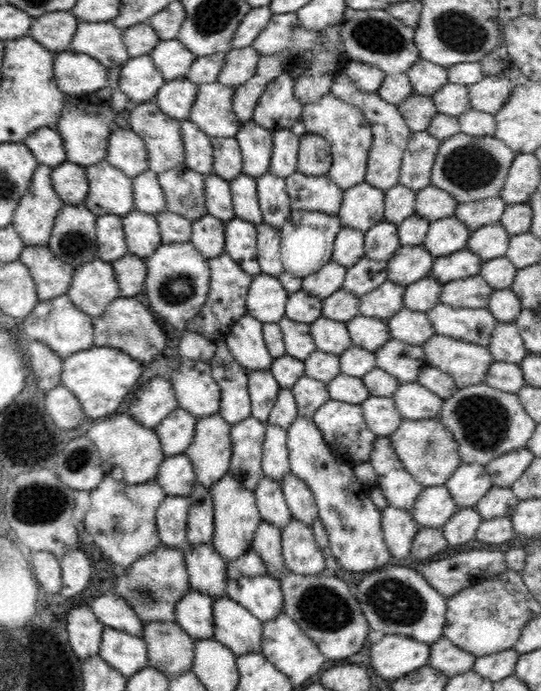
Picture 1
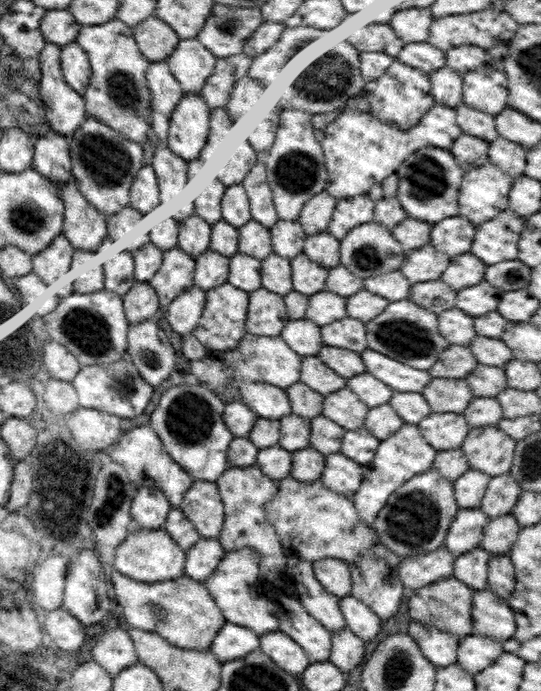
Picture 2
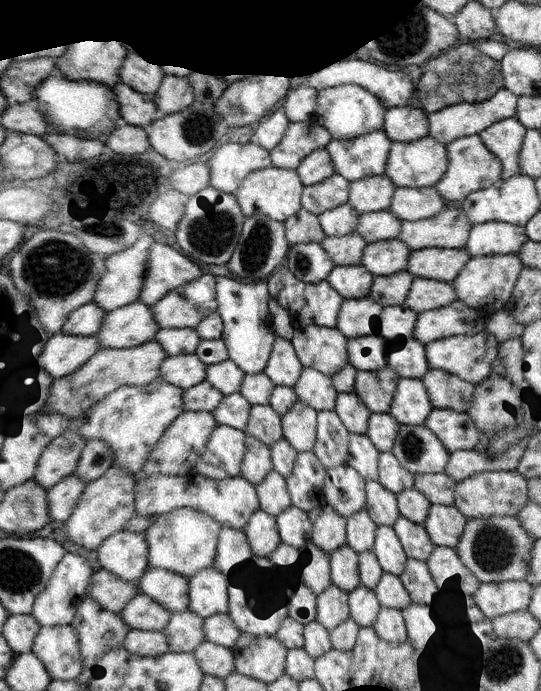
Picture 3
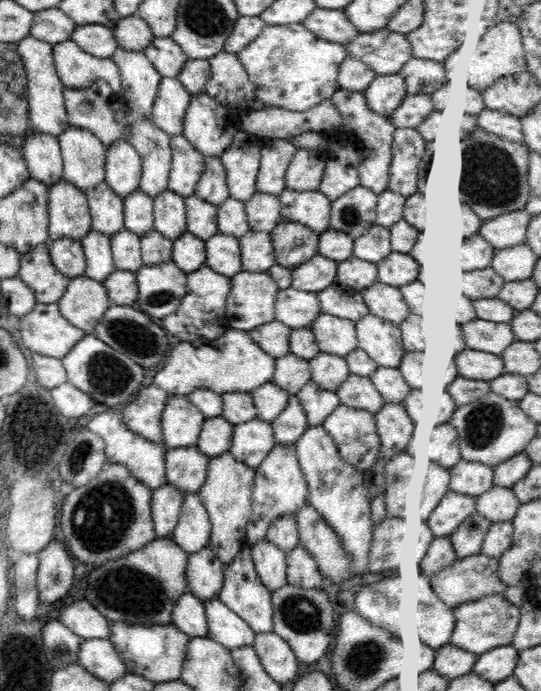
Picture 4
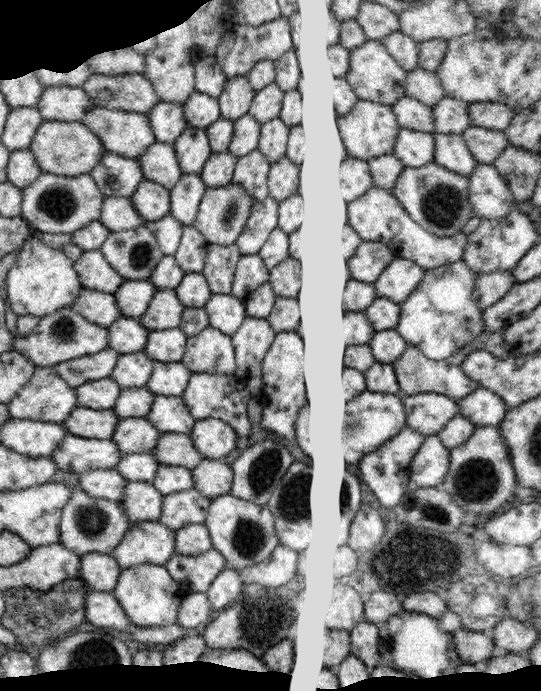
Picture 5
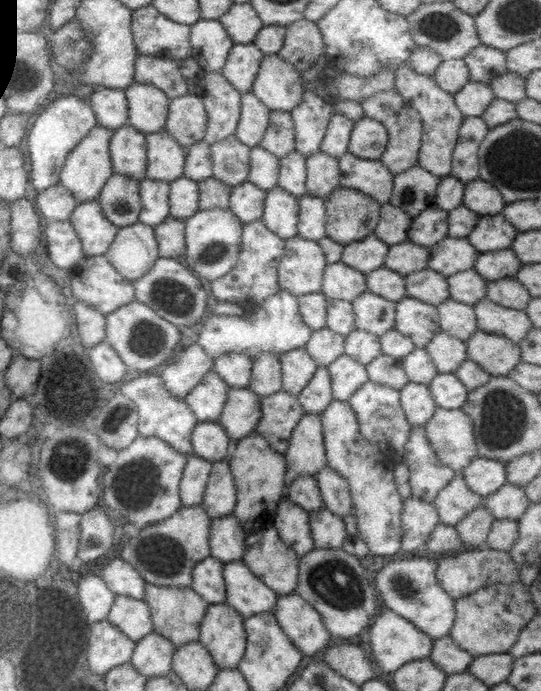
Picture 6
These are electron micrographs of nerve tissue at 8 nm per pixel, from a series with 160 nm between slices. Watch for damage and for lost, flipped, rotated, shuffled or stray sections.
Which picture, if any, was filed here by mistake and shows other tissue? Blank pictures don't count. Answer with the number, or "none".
none

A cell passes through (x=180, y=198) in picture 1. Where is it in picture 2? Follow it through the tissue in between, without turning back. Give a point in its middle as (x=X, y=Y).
(x=194, y=234)

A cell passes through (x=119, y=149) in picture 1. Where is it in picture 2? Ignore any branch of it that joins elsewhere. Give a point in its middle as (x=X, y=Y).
(x=145, y=194)

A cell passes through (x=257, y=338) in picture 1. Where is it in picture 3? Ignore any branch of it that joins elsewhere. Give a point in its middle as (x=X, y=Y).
(x=249, y=328)

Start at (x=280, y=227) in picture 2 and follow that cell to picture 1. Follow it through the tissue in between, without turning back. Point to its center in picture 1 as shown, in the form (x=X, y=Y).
(x=274, y=205)

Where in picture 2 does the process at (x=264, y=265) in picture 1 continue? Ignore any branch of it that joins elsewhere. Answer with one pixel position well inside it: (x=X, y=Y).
(x=275, y=272)

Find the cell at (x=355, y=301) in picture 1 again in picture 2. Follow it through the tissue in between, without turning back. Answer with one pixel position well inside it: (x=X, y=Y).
(x=348, y=334)

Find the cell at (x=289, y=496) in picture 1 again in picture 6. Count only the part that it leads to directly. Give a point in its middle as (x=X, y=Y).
(x=333, y=490)

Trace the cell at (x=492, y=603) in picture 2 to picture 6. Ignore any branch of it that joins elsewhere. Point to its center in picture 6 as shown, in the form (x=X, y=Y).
(x=459, y=577)

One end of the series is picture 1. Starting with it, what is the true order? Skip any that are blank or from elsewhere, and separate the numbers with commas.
1, 6, 4, 3, 5, 2

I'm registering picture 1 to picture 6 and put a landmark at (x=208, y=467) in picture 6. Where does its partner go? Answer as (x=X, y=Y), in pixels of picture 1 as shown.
(x=185, y=504)

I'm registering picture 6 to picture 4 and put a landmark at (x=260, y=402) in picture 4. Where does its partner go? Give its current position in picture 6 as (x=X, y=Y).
(x=292, y=377)

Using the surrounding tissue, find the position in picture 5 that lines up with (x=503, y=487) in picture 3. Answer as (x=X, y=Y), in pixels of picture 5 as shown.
(x=44, y=214)

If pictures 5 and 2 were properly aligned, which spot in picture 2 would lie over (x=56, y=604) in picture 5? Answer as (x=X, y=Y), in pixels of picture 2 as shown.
(x=20, y=99)

